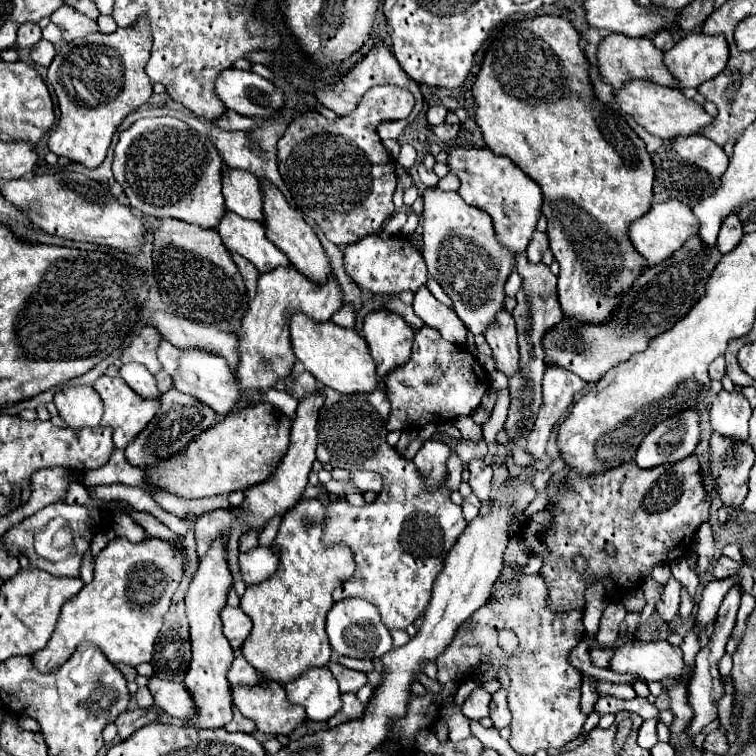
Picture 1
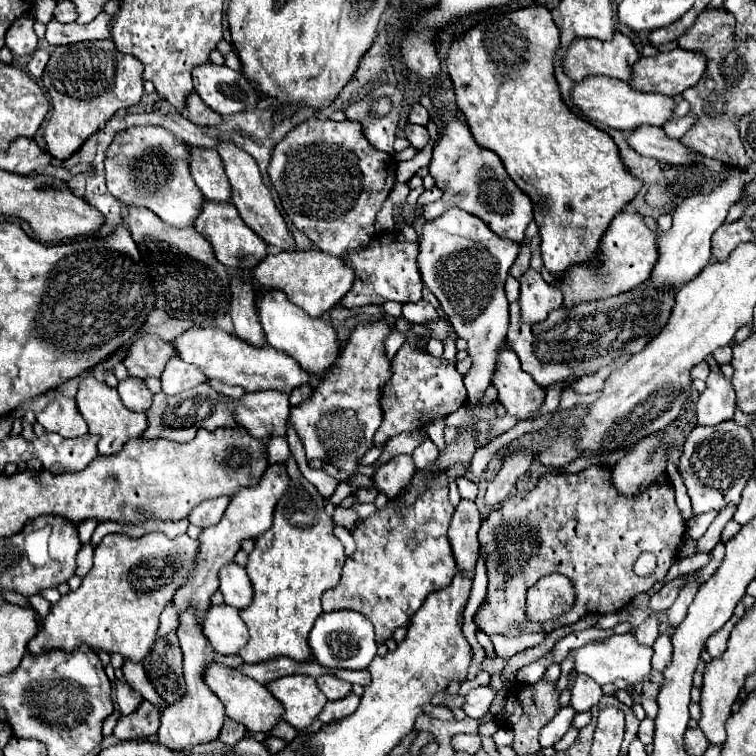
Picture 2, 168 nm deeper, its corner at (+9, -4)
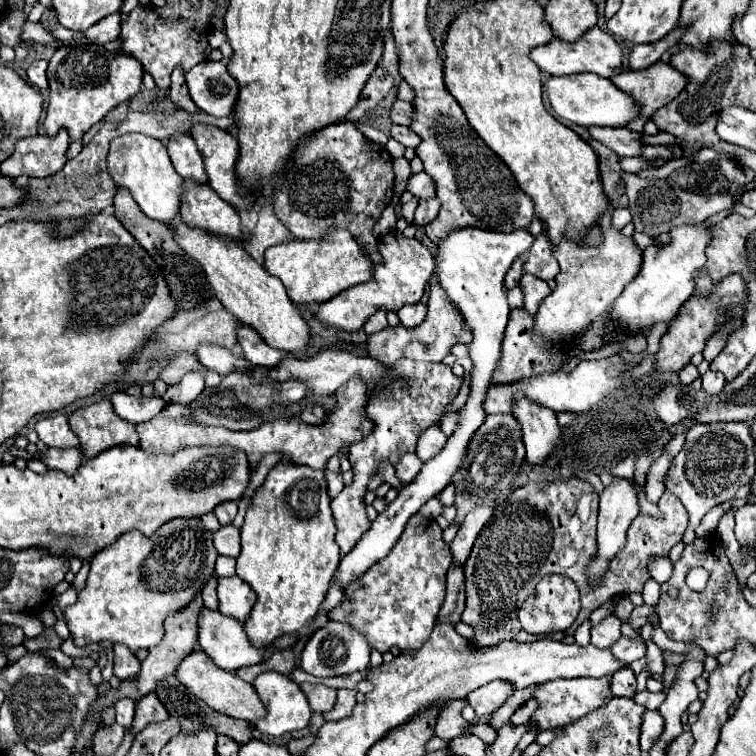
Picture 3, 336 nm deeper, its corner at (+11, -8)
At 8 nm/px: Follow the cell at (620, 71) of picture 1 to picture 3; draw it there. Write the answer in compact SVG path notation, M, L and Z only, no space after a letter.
M592 27L590 31L586 31L584 39L578 39L576 43L552 39L548 45L532 49L530 57L540 67L542 73L556 77L572 75L572 73L596 73L600 77L612 77L622 71L622 47L614 41L612 35L608 35L600 27Z

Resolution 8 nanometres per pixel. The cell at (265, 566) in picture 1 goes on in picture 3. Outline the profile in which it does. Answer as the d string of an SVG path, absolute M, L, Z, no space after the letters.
M218 577L218 599L220 613L230 615L244 623L256 603L254 589L240 577Z

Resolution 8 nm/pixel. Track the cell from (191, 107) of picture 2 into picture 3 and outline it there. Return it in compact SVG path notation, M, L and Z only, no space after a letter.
M174 69L172 73L172 85L170 85L170 91L168 91L170 99L184 111L188 113L196 113L198 107L192 103L192 97L188 95L188 87L186 87L186 81L184 81L184 73L182 69Z

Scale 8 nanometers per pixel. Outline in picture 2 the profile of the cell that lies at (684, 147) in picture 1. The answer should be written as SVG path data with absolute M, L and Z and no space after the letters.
M640 125L628 133L628 145L642 157L654 157L666 163L688 163L692 161L692 151L686 151L678 139L668 139L662 127Z

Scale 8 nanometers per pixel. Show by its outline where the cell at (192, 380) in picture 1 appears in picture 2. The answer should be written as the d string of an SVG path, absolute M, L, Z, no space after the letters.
M268 389L246 393L244 397L240 397L240 401L230 401L230 407L236 421L246 427L252 437L270 441L272 437L286 437L286 421L290 411L290 403L286 407L286 399L288 397L284 391Z

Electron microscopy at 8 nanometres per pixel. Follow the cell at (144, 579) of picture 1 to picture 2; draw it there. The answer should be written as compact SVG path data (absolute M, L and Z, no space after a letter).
M118 533L106 535L102 543L94 549L94 565L90 573L82 579L82 585L76 591L62 595L62 599L52 605L50 613L44 617L44 629L30 639L28 651L38 655L48 649L74 651L80 645L88 645L90 649L120 653L124 659L130 659L134 663L142 661L156 637L158 617L164 611L166 603L174 597L174 593L186 583L188 575L192 573L198 549L200 541L190 539L186 533L176 539L168 539L164 533L146 533L138 539Z

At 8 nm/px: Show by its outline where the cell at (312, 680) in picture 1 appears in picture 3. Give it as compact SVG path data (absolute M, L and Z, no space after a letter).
M266 671L266 673L260 673L252 685L254 685L254 689L258 691L262 703L268 709L268 715L256 723L256 729L260 733L266 733L266 735L272 735L272 737L280 737L284 733L300 731L300 729L304 729L310 723L312 709L308 707L308 697L300 689L300 685L294 683L290 677L284 677L284 675L274 673L274 671Z

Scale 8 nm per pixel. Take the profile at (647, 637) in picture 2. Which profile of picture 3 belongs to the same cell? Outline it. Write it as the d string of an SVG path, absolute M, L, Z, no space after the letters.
M620 637L614 645L612 645L612 653L626 665L630 665L636 659L642 659L646 655L646 641L642 637L638 639L628 639L628 637Z

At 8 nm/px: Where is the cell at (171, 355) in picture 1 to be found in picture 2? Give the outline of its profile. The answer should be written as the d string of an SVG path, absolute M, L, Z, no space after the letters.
M174 357L168 361L160 379L162 379L162 391L166 395L178 395L186 389L192 389L204 383L206 375L198 367L184 363L180 357Z

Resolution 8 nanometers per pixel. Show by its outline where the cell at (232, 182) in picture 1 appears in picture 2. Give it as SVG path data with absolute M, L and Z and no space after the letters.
M204 147L190 149L190 175L202 195L210 201L230 201L230 183L226 179L218 151Z

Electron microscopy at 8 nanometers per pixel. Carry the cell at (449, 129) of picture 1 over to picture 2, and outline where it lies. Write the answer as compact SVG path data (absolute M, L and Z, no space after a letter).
M406 125L404 127L404 135L406 135L406 139L410 141L410 145L414 147L414 149L424 149L424 145L430 141L430 137L428 137L428 131L426 131L426 127L422 127L422 125Z

